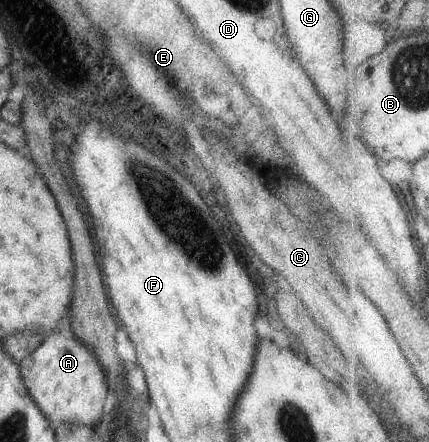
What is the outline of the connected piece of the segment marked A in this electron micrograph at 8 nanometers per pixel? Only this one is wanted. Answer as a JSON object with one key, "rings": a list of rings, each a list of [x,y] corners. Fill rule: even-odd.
{"rings":[[[59,330],[49,333],[18,365],[27,393],[51,425],[68,422],[93,426],[98,423],[107,397],[104,370],[75,335],[65,337]]]}

